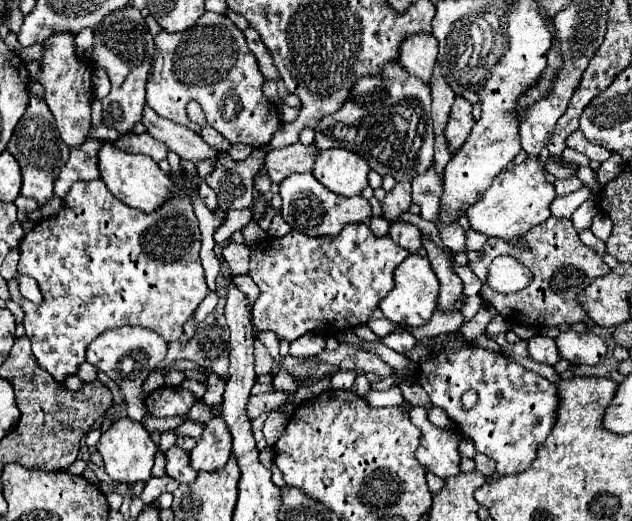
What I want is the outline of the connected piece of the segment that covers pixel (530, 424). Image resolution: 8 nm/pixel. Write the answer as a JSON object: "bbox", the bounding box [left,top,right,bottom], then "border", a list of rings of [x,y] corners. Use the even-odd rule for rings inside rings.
{"bbox":[417,345,561,477],"border":[[[465,345],[463,349],[447,353],[447,355],[445,353],[431,355],[425,361],[421,361],[417,383],[423,385],[423,389],[429,393],[431,403],[441,407],[459,425],[463,437],[469,437],[475,443],[479,453],[485,453],[487,457],[495,459],[497,473],[501,477],[527,471],[537,457],[537,447],[549,437],[551,429],[557,423],[557,411],[559,411],[557,407],[561,403],[557,385],[547,381],[545,377],[525,369],[519,363],[509,361],[503,353],[495,353],[495,351],[489,351],[489,349]],[[467,389],[475,389],[477,395],[479,395],[477,405],[469,411],[465,411],[463,405],[461,405],[461,395]]]}

